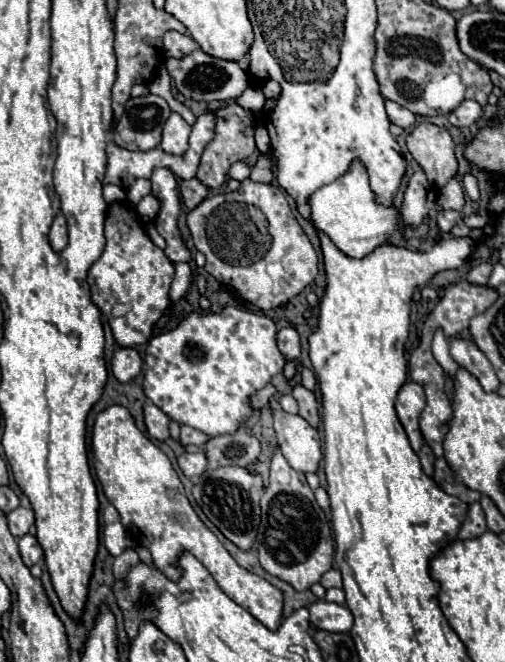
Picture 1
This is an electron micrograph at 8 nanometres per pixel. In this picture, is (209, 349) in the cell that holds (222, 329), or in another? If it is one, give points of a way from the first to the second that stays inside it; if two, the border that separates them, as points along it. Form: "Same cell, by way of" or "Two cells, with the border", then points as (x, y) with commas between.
Same cell, by way of (218, 344)

